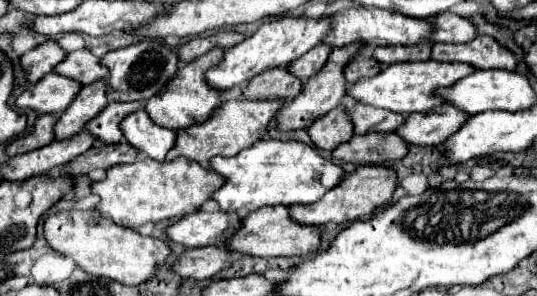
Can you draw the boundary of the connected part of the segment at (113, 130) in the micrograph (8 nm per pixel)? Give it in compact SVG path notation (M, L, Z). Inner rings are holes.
M133 101L133 103L109 103L107 109L103 109L93 121L89 121L87 131L99 137L103 143L119 143L123 141L121 133L121 121L139 109L145 109L145 101Z

